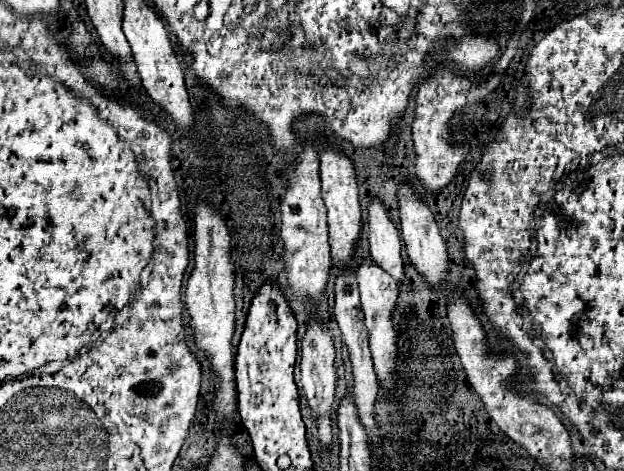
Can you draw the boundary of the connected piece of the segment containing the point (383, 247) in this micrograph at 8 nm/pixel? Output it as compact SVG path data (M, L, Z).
M373 197L367 207L369 223L369 253L373 261L379 263L395 281L403 281L403 259L401 259L401 239L395 223L387 215L379 197Z

